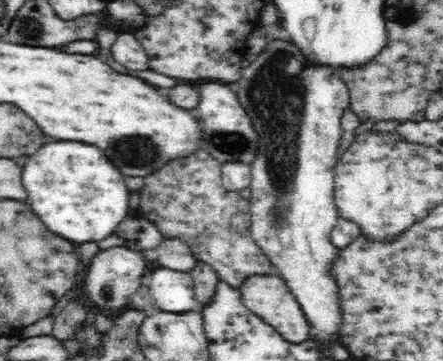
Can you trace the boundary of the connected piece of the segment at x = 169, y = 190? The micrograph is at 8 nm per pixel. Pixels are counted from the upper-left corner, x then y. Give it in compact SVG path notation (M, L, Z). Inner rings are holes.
M197 148L187 158L177 158L167 162L161 170L152 171L143 177L143 188L138 190L141 200L141 214L159 229L164 239L182 239L190 246L193 257L213 267L218 280L230 283L239 288L244 279L251 275L275 275L267 255L259 248L250 236L250 201L243 198L239 191L227 190L222 185L221 170L223 163L211 156L205 149ZM213 246L223 246L221 252L215 252Z

